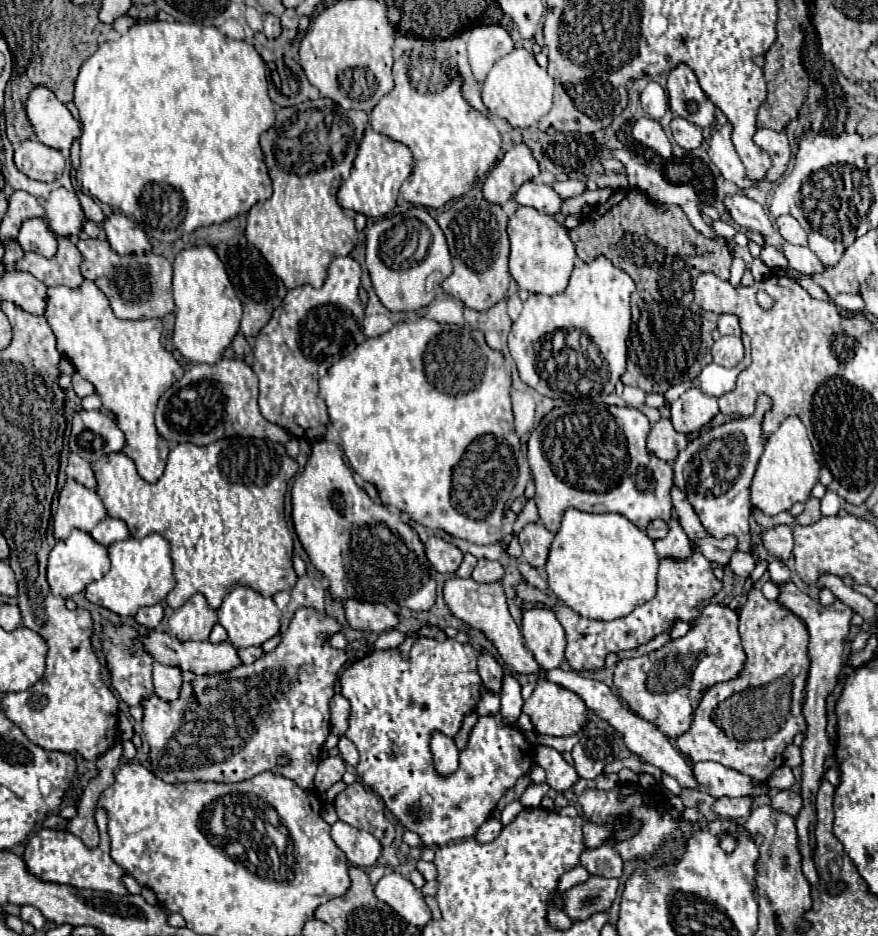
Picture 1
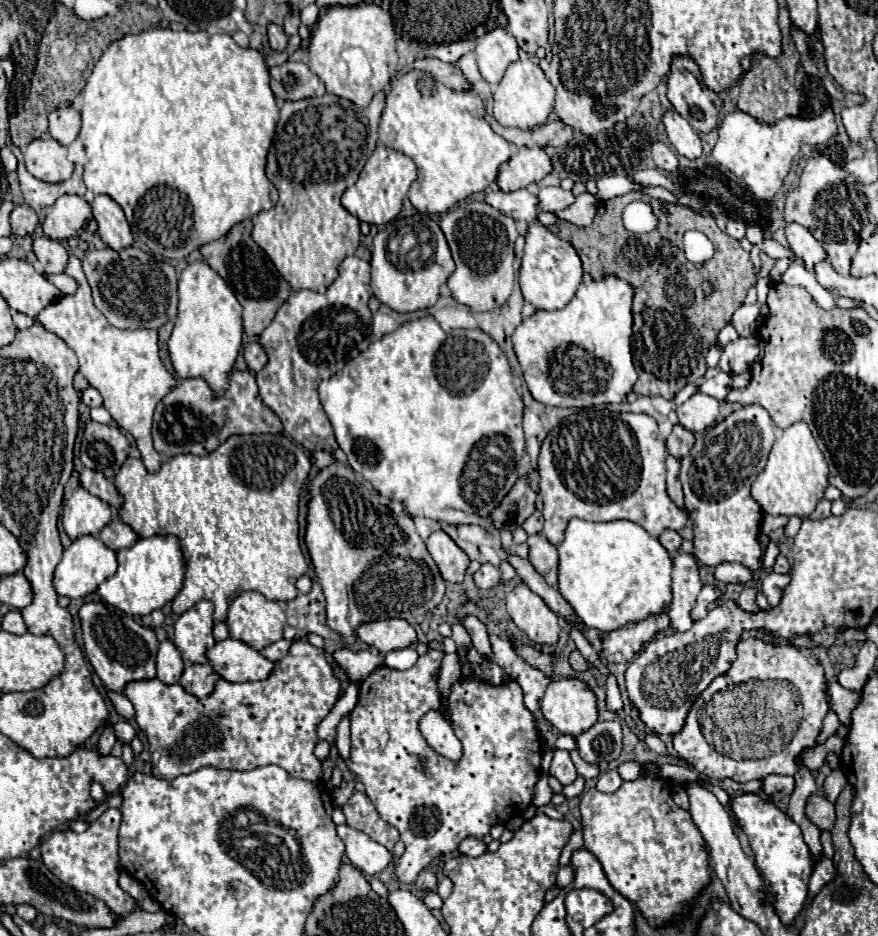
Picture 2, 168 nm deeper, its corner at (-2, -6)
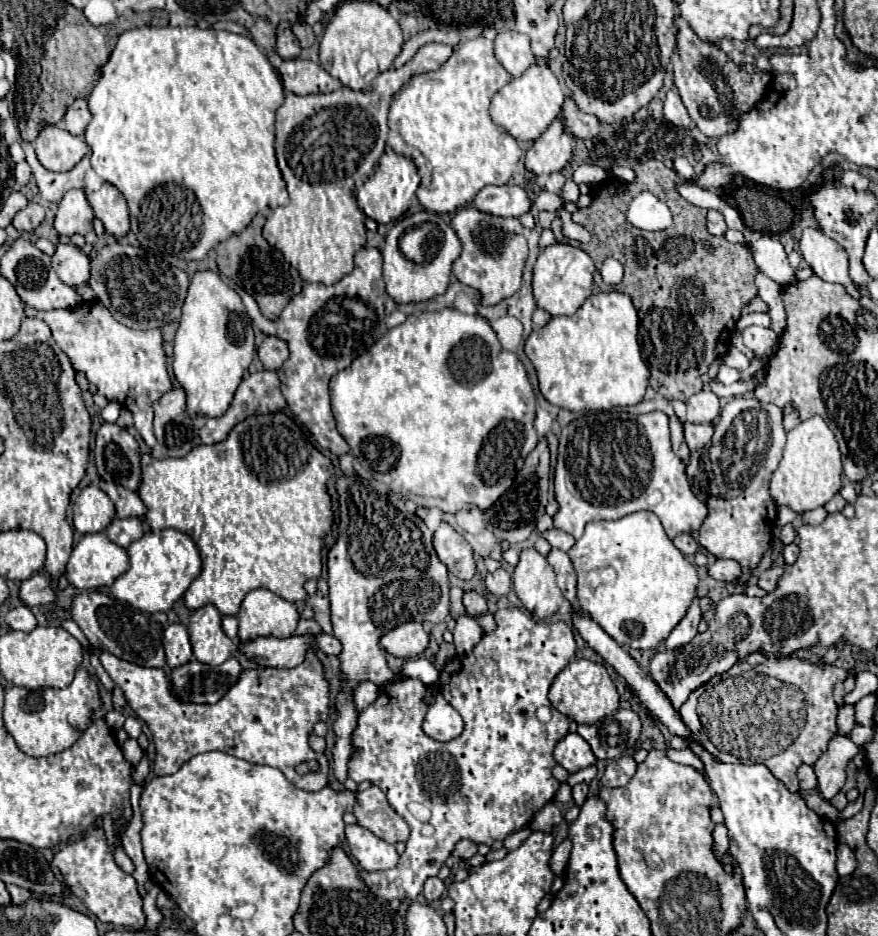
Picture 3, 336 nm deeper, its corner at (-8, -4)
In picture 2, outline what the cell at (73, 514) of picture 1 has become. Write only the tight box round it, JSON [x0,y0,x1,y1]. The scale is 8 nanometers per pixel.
[63,488,113,540]

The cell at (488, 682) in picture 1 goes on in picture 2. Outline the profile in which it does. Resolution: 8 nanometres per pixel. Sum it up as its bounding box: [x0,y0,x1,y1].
[463,616,493,660]

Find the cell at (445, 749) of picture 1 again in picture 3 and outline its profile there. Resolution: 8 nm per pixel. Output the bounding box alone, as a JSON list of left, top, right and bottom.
[423,694,463,742]

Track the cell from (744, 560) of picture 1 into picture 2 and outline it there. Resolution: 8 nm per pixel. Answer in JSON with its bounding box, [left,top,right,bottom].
[715,562,753,584]

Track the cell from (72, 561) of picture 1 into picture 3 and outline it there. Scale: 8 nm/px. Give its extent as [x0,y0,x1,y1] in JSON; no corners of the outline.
[67,532,129,590]

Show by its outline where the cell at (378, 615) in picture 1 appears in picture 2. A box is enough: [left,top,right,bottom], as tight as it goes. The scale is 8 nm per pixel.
[357,618,417,654]

